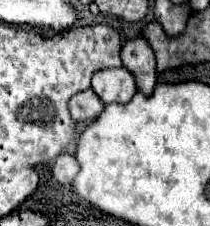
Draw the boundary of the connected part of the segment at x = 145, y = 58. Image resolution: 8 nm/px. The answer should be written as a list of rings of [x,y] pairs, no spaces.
[[[141,36],[125,42],[125,46],[121,48],[121,62],[123,62],[123,68],[127,68],[133,74],[137,90],[149,98],[157,84],[155,56],[149,44]]]

